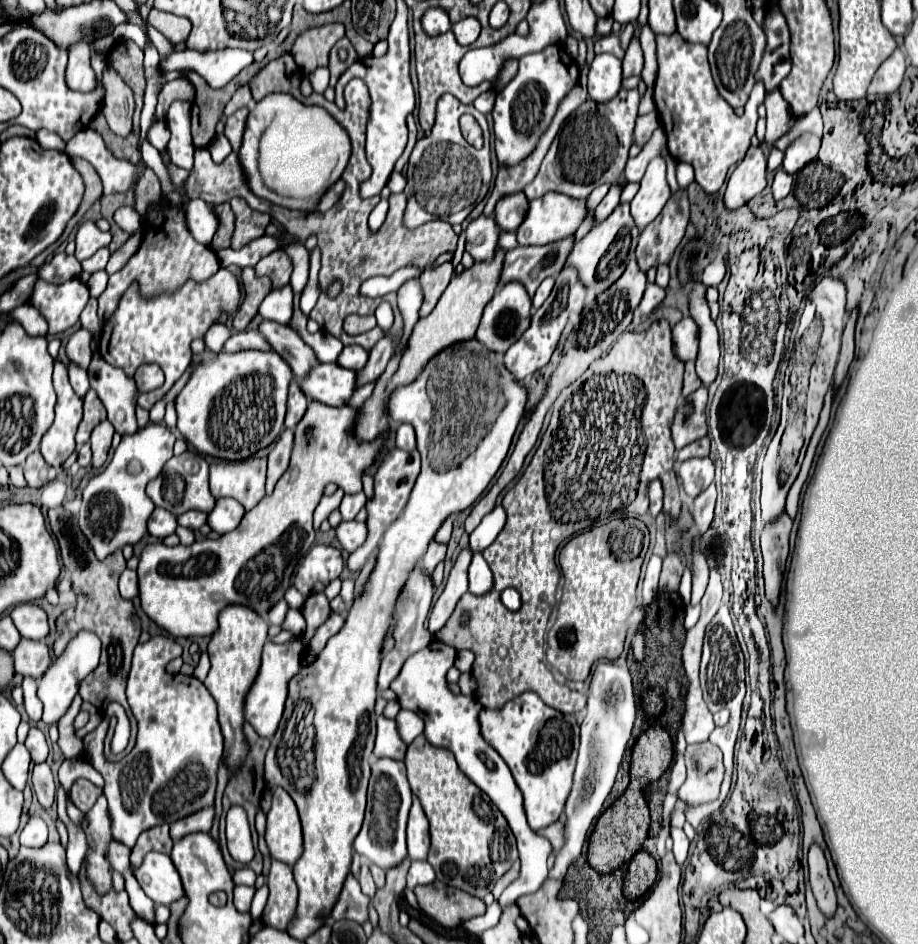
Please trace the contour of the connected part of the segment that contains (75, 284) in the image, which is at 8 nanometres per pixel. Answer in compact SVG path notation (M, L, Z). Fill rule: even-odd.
M80 276L62 284L38 280L28 302L46 318L48 334L62 334L78 322L80 312L88 304L88 286Z

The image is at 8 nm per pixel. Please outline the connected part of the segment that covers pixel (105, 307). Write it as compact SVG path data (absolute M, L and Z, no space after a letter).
M170 164L168 166L168 174L172 176L172 182L174 186L178 188L178 192L182 194L184 198L184 204L182 206L170 206L166 202L160 202L156 206L156 210L152 212L152 216L148 218L146 222L146 230L144 230L144 240L142 240L142 246L138 248L138 252L128 260L128 264L110 276L108 280L108 286L106 290L100 294L98 298L98 316L102 322L106 322L114 310L118 308L118 302L120 302L120 296L124 294L124 290L132 284L132 282L138 282L140 284L140 290L142 294L146 296L154 296L158 294L160 290L176 290L182 286L182 282L186 282L186 278L194 278L196 282L202 282L202 280L208 280L210 276L214 276L220 268L218 264L218 256L204 244L196 242L188 228L186 228L186 222L184 222L184 208L186 208L186 196L184 196L184 190L182 190L182 184L186 182L188 178L188 172Z

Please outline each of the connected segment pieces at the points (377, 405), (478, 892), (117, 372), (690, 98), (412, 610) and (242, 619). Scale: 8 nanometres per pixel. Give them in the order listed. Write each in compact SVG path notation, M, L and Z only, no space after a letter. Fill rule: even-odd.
M404 344L404 348L400 352L394 352L394 356L390 358L384 374L378 378L372 396L358 408L358 412L354 416L354 428L352 428L352 434L358 442L372 442L390 428L388 418L386 418L384 396L386 396L386 390L388 390L388 384L390 384L392 376L398 370L400 358L406 352L406 346L408 344Z
M418 736L408 746L404 764L410 788L418 796L430 822L428 862L436 870L436 878L446 886L484 898L496 880L518 860L516 840L506 818L490 798L482 798L482 790L460 772L454 754L446 748L432 746L426 736Z
M94 354L94 356L92 356L90 370L94 372L94 374L90 376L90 386L96 388L98 398L102 400L102 404L104 404L104 408L106 408L106 414L108 414L110 424L116 428L118 434L134 434L134 432L138 430L138 426L136 426L136 414L134 414L138 398L138 388L136 388L134 378L126 376L124 370L114 368L114 366L102 362L102 356L100 356L100 354Z
M678 32L668 36L658 34L656 58L658 58L658 78L654 84L654 100L662 116L664 132L668 136L670 156L690 164L694 168L696 182L704 188L704 192L714 194L724 184L728 168L740 162L750 146L750 138L754 136L756 130L758 106L762 104L764 88L760 82L756 82L746 102L744 114L736 116L734 110L724 102L724 98L718 94L714 86L708 58L706 58L706 46L690 44ZM678 66L690 70L678 72Z
M418 564L414 568L414 572L408 574L408 584L406 588L402 588L402 594L398 596L398 602L394 604L394 614L392 614L392 638L394 638L394 648L382 658L382 666L380 666L380 674L378 674L378 690L386 690L390 686L390 682L400 674L402 664L418 650L426 648L432 642L432 634L424 628L424 620L430 612L430 604L432 604L432 596L434 596L434 584L432 584L432 576L424 574L422 566Z
M226 606L226 610L218 614L218 630L210 636L210 642L208 642L210 672L204 680L204 686L218 704L218 720L220 720L220 728L224 734L226 762L230 770L236 770L248 752L248 744L242 732L244 698L258 674L262 644L268 640L266 632L268 632L266 620L254 614L254 610L246 606Z

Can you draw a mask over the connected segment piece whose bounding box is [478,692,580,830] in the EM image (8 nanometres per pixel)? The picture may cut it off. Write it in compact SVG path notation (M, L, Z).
M524 692L522 696L516 696L514 700L506 702L506 706L498 710L480 710L480 732L484 734L484 740L506 760L520 792L524 794L524 810L528 816L528 824L532 830L542 830L564 810L564 802L572 788L572 772L578 756L578 738L580 738L580 726L572 714L562 714L550 706L546 706L538 694Z

